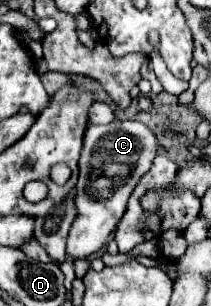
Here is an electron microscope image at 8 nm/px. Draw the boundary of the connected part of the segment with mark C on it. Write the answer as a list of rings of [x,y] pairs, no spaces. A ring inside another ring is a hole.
[[[115,120],[85,130],[77,182],[77,218],[67,238],[67,254],[71,258],[89,258],[105,246],[127,210],[131,192],[141,176],[151,168],[153,158],[157,156],[157,146],[159,142],[153,132],[137,120]]]

